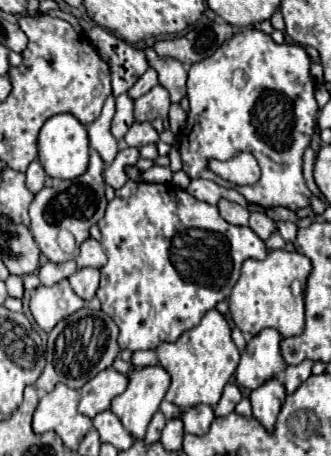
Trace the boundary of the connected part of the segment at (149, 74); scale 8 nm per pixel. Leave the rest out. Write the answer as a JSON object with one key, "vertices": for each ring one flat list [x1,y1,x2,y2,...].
{"vertices":[[150,67,136,83,134,83,134,87,128,91,128,95,132,97,132,99,136,99,136,97,142,97,144,93,148,93,154,85,158,85,158,73]]}

